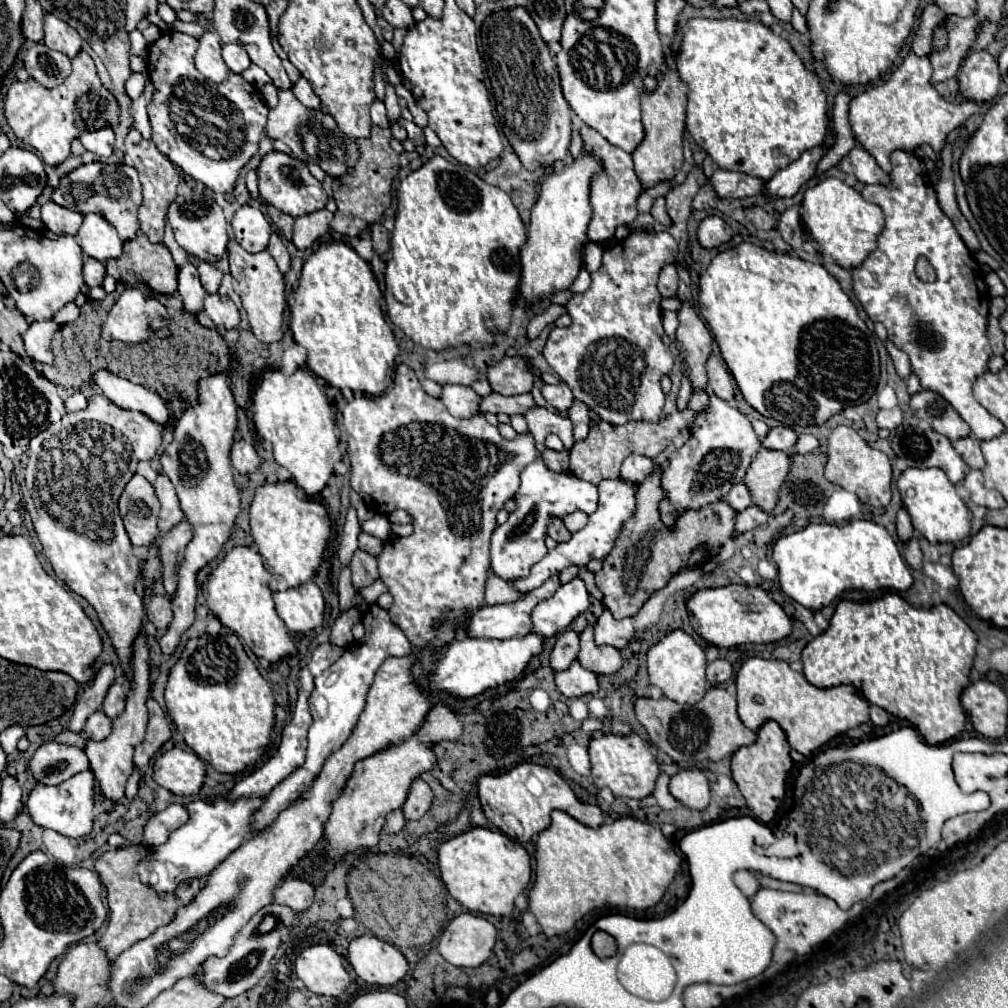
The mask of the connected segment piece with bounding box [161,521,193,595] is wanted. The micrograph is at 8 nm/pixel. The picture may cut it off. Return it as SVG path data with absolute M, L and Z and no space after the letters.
M181 521L165 539L161 539L161 561L163 561L163 585L169 595L175 593L177 587L177 569L183 559L185 547L191 541L193 533L187 521Z

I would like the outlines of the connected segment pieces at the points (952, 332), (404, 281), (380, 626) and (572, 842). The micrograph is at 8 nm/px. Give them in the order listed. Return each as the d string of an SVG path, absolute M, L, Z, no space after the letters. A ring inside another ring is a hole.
M893 151L891 153L891 183L889 185L865 185L861 191L863 199L881 207L885 215L885 229L877 239L877 249L865 259L865 263L852 270L853 291L863 305L867 317L871 321L879 321L885 325L889 339L909 355L911 369L919 377L923 389L937 391L943 395L951 407L963 417L963 421L971 427L975 439L985 441L1001 435L1005 425L991 415L975 397L973 397L973 381L987 371L987 361L993 355L985 329L989 317L989 291L983 291L983 275L981 267L965 247L963 239L957 235L951 219L939 209L937 195L927 173L921 167L921 161L909 151ZM925 255L935 267L937 279L933 283L923 283L915 277L915 259Z
M433 157L427 163L423 163L417 171L409 173L405 179L399 181L397 185L397 217L395 217L395 231L391 235L391 261L387 263L385 271L385 305L391 321L401 327L415 343L427 347L427 349L445 349L451 345L461 345L461 343L471 343L477 341L481 345L491 345L493 337L499 333L505 333L509 323L511 323L511 311L513 311L513 299L517 295L517 285L519 285L519 275L521 275L521 263L519 263L519 247L525 243L525 225L519 217L517 207L509 199L505 191L501 191L495 185L485 183L481 177L471 173L465 165L461 163L451 163L443 157Z
M377 603L369 605L367 613L363 615L363 623L365 623L365 637L361 639L361 643L351 643L345 649L345 653L341 655L341 659L337 663L333 663L321 677L315 679L315 691L309 699L313 723L309 727L309 747L307 747L305 763L299 769L295 769L287 779L283 779L269 793L269 803L265 803L265 807L261 807L261 815L257 815L257 827L253 827L253 831L261 831L261 829L269 827L281 809L285 809L289 803L297 801L299 795L311 785L311 781L321 771L323 761L347 741L349 733L353 731L353 727L365 707L365 695L373 683L373 677L375 677L375 671L379 669L379 665L391 655L401 657L401 655L411 653L411 645L409 645L405 633L391 623L389 613L383 607L379 607Z
M565 811L551 813L549 829L539 833L535 859L537 879L529 891L529 909L547 937L567 933L585 913L603 905L653 907L682 862L665 835L645 821L619 817L593 829Z

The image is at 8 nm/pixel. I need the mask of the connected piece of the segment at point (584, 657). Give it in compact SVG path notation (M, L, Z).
M589 625L581 635L581 651L577 661L583 669L593 671L597 675L609 675L621 669L619 649L615 647L597 647L593 643L593 625Z

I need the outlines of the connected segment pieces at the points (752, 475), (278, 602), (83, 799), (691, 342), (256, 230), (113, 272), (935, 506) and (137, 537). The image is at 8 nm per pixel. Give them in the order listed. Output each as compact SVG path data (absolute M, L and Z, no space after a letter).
M761 449L753 463L749 465L749 471L743 479L747 485L753 505L763 509L765 513L771 513L777 503L777 491L789 471L789 455L781 451L765 451Z
M313 581L273 593L273 601L279 617L291 633L303 633L323 623L325 599Z
M91 769L73 775L71 779L59 783L59 785L43 785L37 783L27 799L27 809L39 827L53 829L61 835L67 835L71 839L81 839L87 837L93 829L93 819L95 819L95 801L93 801L93 773Z
M683 301L679 309L679 329L677 339L685 349L687 365L689 365L689 379L693 383L695 391L701 391L707 387L707 373L705 373L705 361L711 355L711 343L713 337L703 323L703 319L695 313L693 305L689 301Z
M243 205L231 219L231 227L235 233L237 243L249 251L259 253L267 249L267 241L271 235L271 225L267 217L261 213L261 209L253 205Z
M139 233L131 241L125 241L123 255L117 257L117 259L109 259L105 265L107 265L107 273L111 277L115 277L117 281L125 281L125 283L131 283L131 285L147 283L157 293L173 293L177 289L177 267L173 263L169 249L161 243L153 245L147 239L147 235L143 235L143 233Z
M907 469L897 479L897 487L911 515L913 527L929 543L959 543L969 535L971 513L941 469Z
M135 473L127 483L119 499L119 513L133 545L151 545L157 539L159 501L145 477Z

